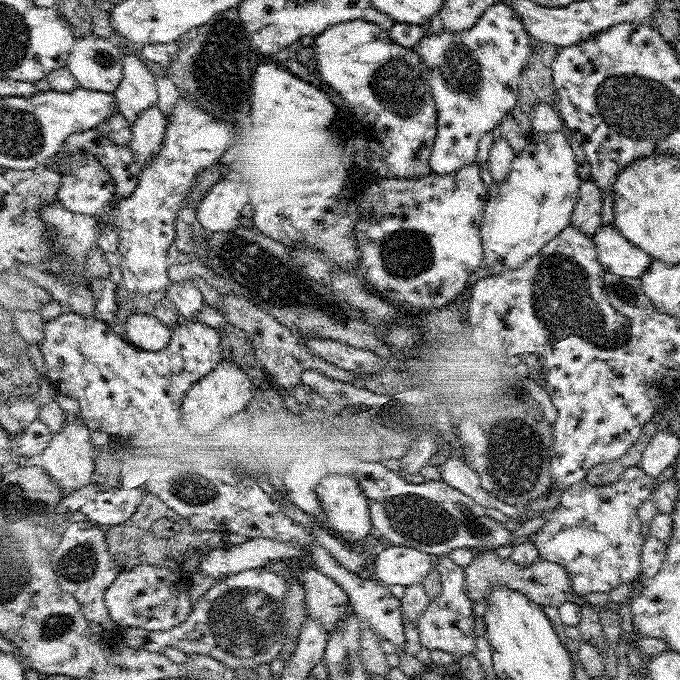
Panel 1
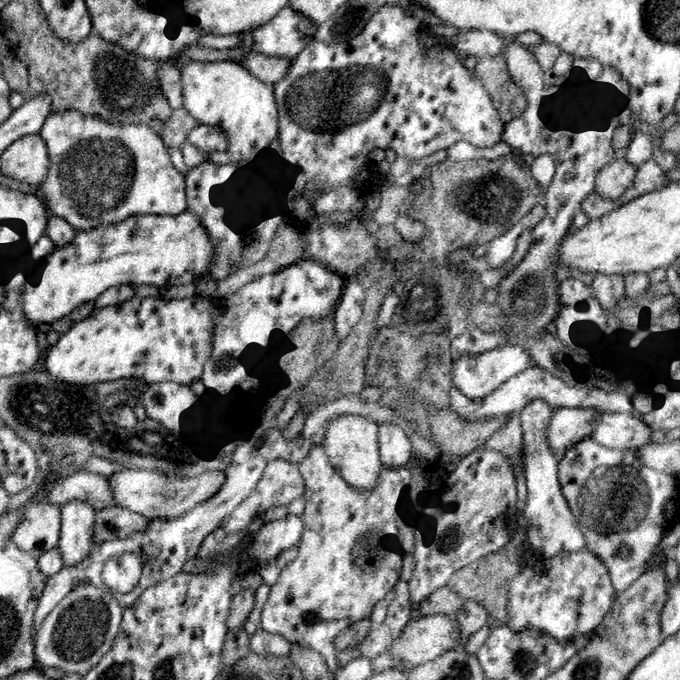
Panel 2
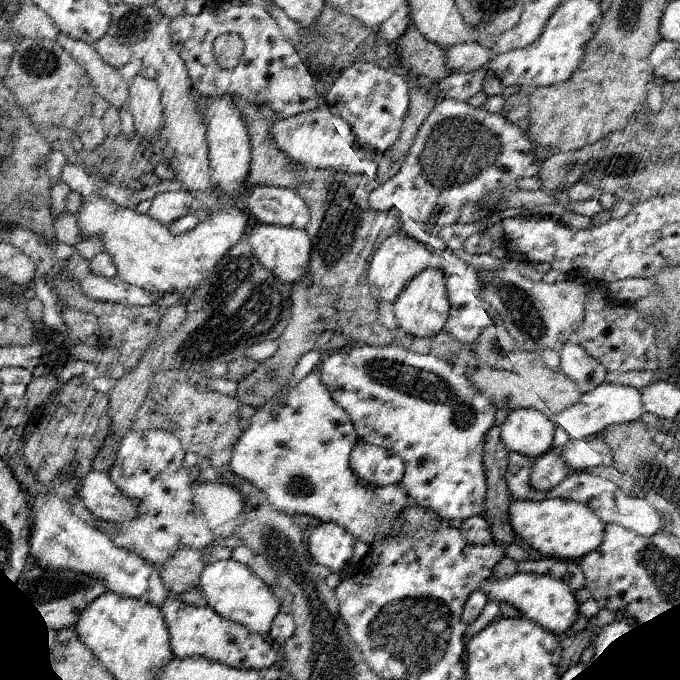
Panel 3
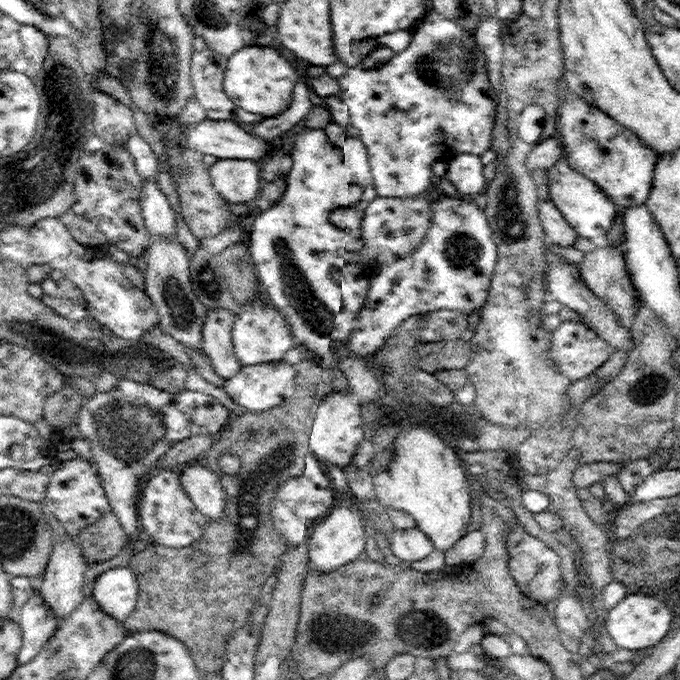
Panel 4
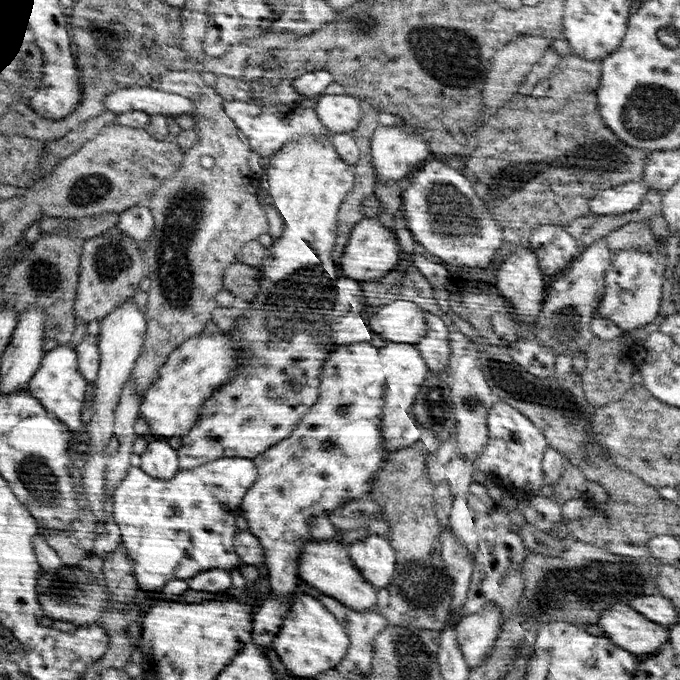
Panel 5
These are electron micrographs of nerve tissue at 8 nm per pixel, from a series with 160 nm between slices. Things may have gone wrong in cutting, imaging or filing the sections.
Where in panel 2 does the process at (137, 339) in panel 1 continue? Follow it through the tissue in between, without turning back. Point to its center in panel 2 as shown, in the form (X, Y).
(169, 646)

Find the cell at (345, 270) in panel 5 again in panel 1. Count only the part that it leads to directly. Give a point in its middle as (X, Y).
(345, 506)

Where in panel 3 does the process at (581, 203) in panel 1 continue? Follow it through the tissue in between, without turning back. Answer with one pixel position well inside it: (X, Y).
(180, 572)

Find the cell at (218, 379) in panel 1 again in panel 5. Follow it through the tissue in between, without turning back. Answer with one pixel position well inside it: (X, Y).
(395, 374)

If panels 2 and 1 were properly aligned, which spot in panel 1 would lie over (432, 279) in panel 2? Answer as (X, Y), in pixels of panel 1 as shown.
(430, 432)

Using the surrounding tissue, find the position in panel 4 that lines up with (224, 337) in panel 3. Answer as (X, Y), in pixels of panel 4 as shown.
(436, 414)

